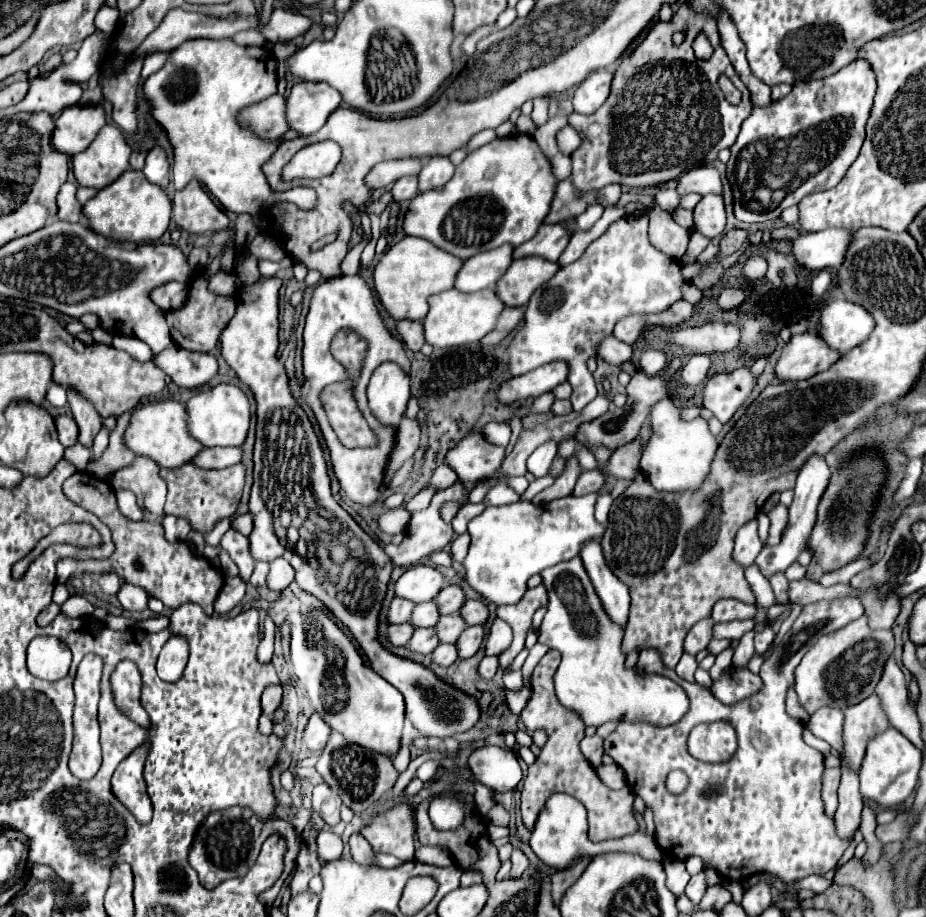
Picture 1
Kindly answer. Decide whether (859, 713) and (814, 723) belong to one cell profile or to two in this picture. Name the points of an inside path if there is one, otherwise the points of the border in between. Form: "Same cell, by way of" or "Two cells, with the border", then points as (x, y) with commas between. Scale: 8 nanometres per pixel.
Two cells, with the border (842, 756), (844, 755), (845, 746), (845, 742), (843, 739), (845, 711)

